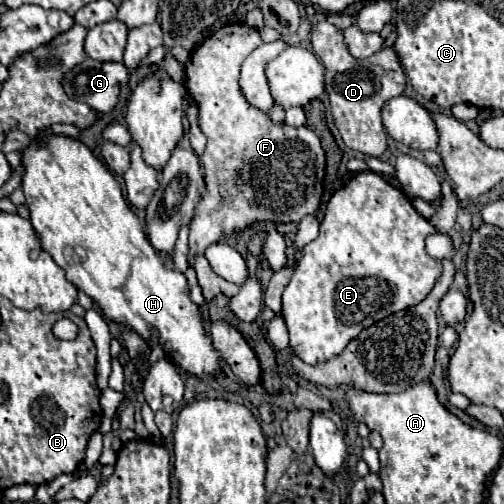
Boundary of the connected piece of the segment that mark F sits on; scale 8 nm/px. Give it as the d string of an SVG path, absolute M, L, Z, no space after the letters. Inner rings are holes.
M246 22L228 24L208 36L196 50L190 52L188 62L184 64L186 72L186 90L196 100L200 116L200 130L206 134L208 144L200 156L204 170L204 192L200 202L194 208L194 218L190 222L190 258L188 264L194 264L194 254L202 254L206 246L216 244L228 236L234 236L246 230L252 224L288 224L300 222L306 214L316 214L322 200L322 180L326 176L326 152L320 144L316 132L308 126L288 126L286 122L270 120L268 112L252 106L238 84L240 66L244 58L262 44L256 28Z

